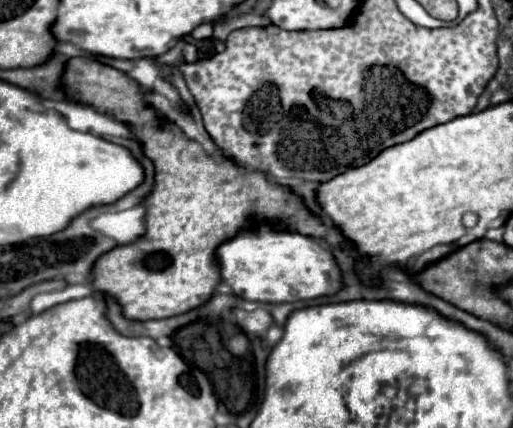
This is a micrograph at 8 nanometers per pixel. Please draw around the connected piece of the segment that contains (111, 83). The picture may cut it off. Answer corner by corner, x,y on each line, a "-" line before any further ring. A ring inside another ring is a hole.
81,55
67,61
61,75
61,89
69,101
89,105
97,113
111,115
119,123
125,123
141,143
145,157
155,163
155,183
151,193
143,199
145,233
133,243
117,245
103,253
91,273
91,287
97,293
111,295
121,305
125,319
165,319
203,305
221,281
211,253
223,237
231,237
231,233
247,221
247,213
275,217
275,221
283,221
283,229
323,237
331,245
345,241
335,229
305,211
301,201
287,187
269,181
265,173
235,165
221,155
209,157
203,147
187,139
179,127
159,121
155,111
147,107
141,87
127,79
125,73
95,57

